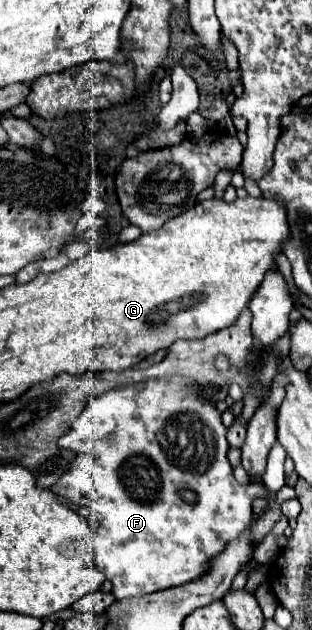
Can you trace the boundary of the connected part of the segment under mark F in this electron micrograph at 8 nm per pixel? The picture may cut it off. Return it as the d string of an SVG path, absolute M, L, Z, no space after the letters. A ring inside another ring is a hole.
M162 376L162 378L150 378L144 382L138 382L134 386L118 386L114 390L108 390L106 394L100 394L88 406L82 410L82 414L74 420L70 432L66 432L60 440L58 446L62 450L74 452L74 460L70 462L68 470L48 488L54 492L58 498L64 498L68 504L78 504L90 508L94 520L98 522L98 528L94 532L94 542L96 542L96 564L98 570L112 582L112 594L120 598L130 598L130 596L144 596L150 592L182 586L190 580L200 578L208 568L212 558L216 558L230 542L238 540L244 530L248 528L252 520L252 500L256 498L273 499L282 504L286 500L296 499L294 488L284 485L276 494L270 494L264 484L249 483L247 485L238 484L232 466L228 462L228 442L226 442L226 426L222 424L222 416L216 410L214 404L204 402L204 398L198 394L198 386L190 386L190 378L186 376Z

